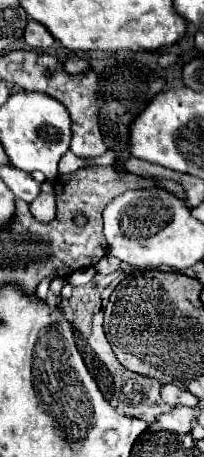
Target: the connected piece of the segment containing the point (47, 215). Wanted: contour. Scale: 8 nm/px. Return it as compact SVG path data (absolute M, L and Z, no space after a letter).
M44 181L42 193L30 203L30 211L40 223L50 223L54 219L56 199L54 199L54 187L52 187L50 181Z

